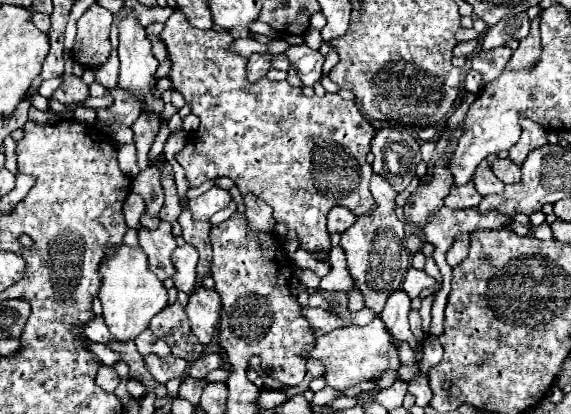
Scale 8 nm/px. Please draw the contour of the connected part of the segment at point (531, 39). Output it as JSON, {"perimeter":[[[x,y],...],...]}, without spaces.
{"perimeter":[[[540,16],[532,20],[532,28],[528,38],[520,42],[520,48],[514,52],[512,60],[506,64],[506,70],[522,70],[522,68],[532,68],[542,54],[540,46]]]}

